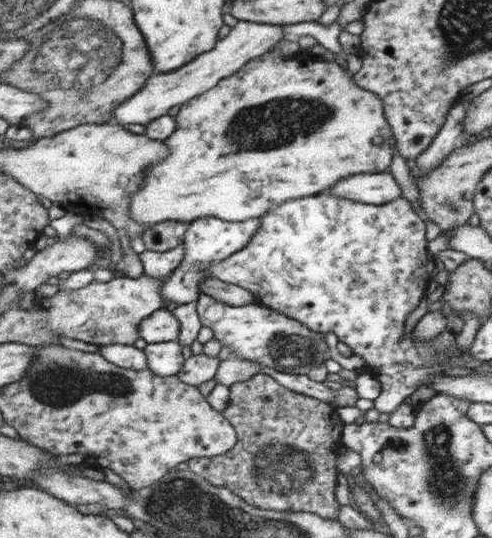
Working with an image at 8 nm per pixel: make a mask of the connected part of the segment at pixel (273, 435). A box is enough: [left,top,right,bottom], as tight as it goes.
[187,374,344,520]

